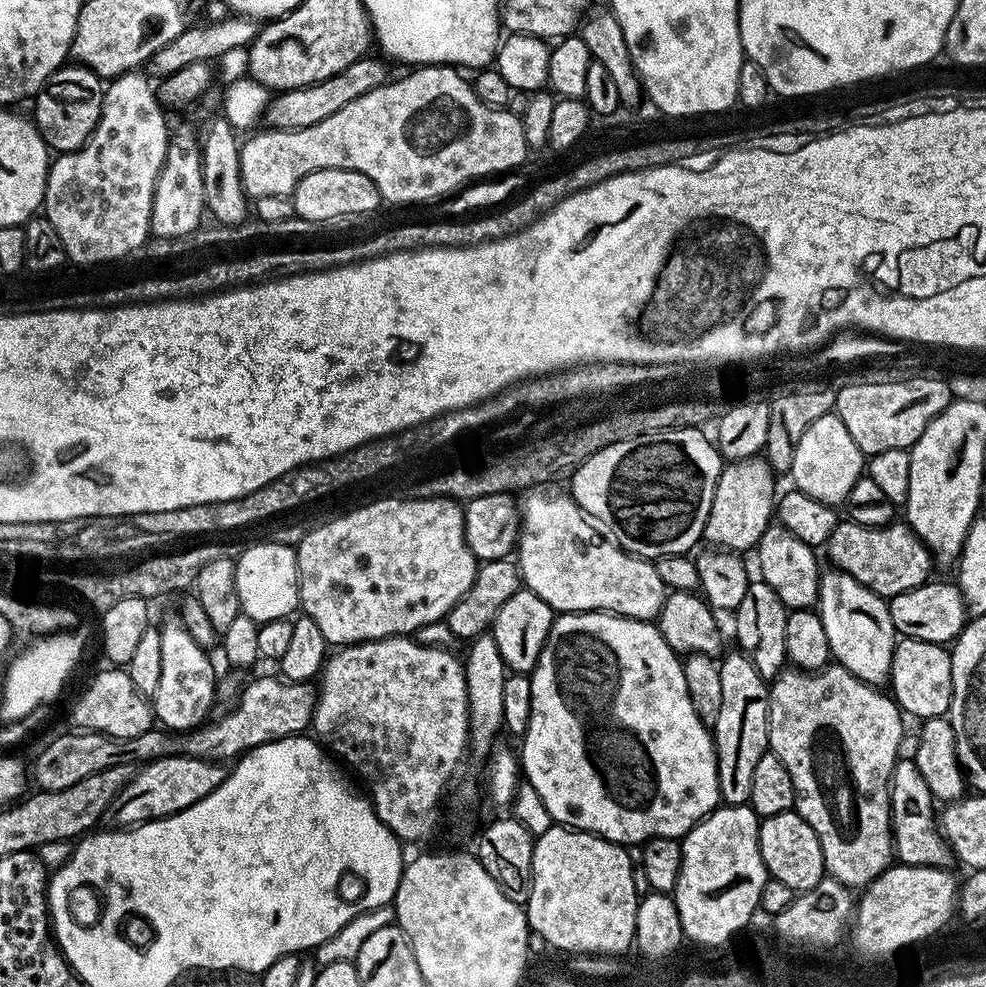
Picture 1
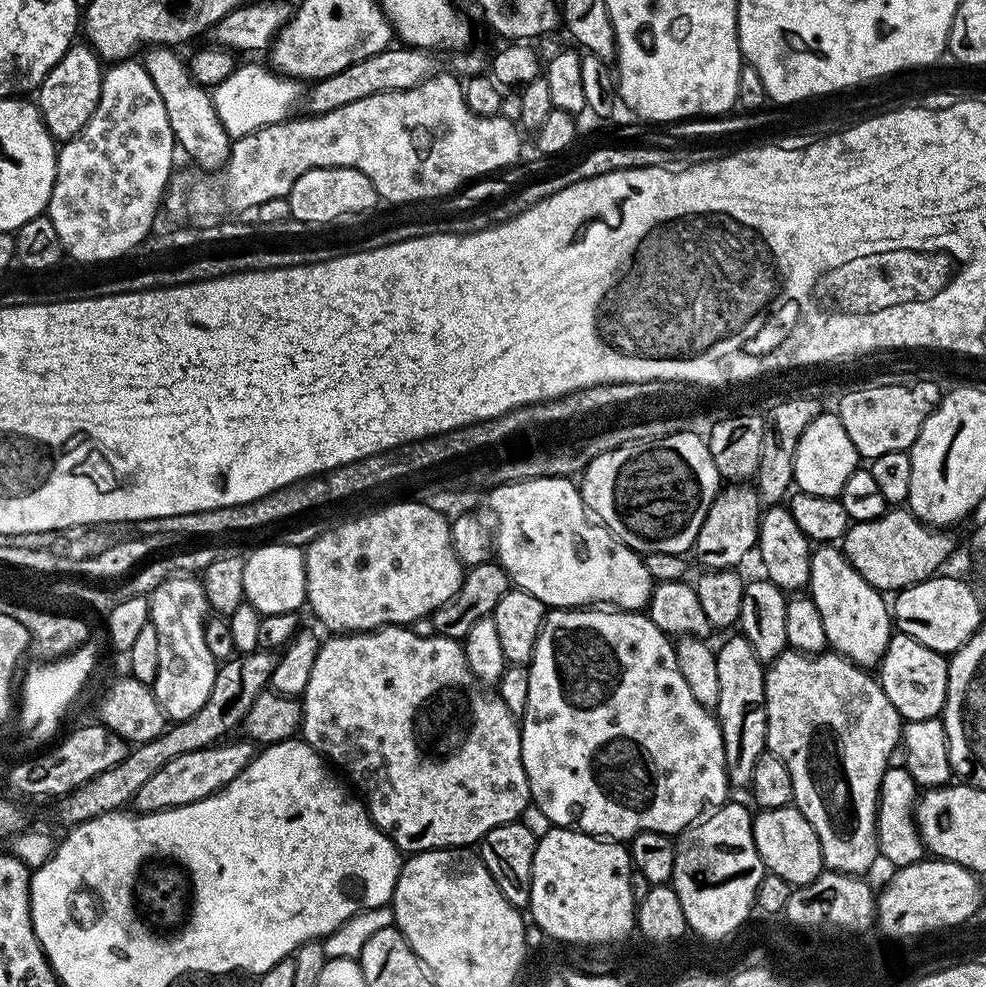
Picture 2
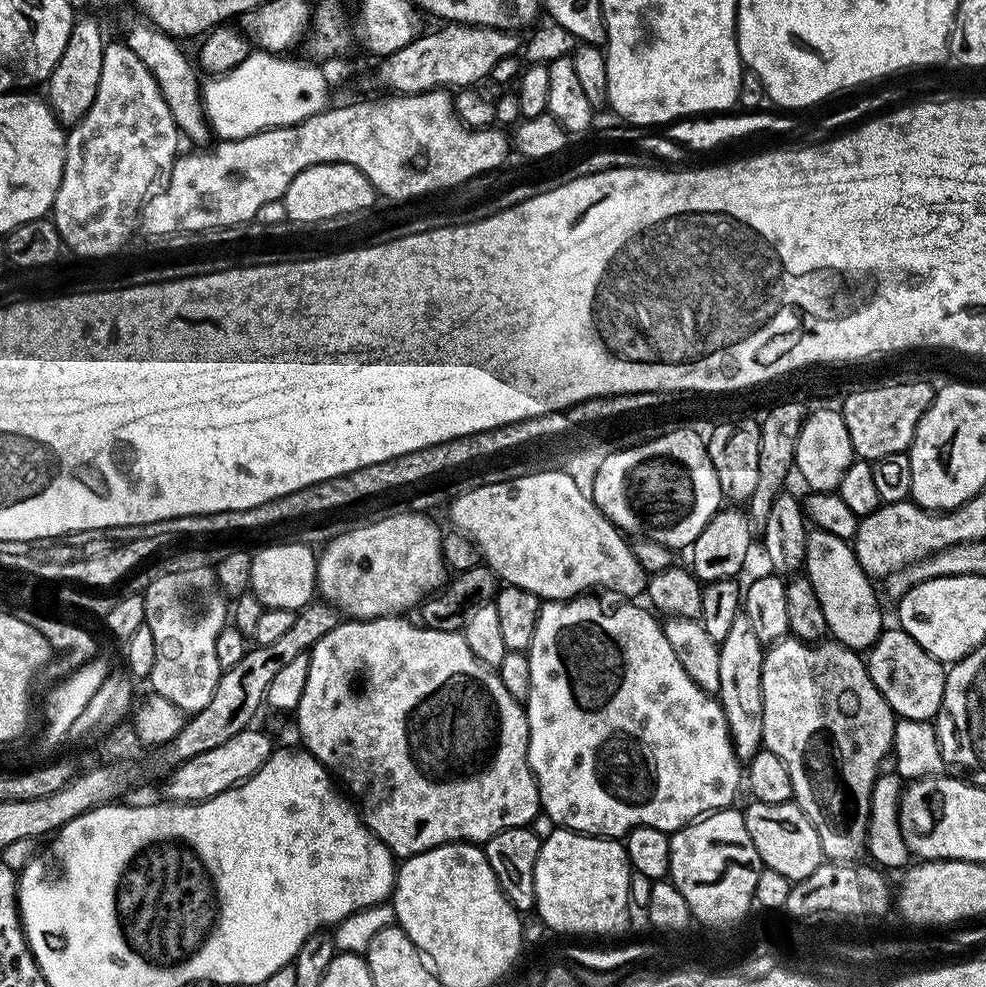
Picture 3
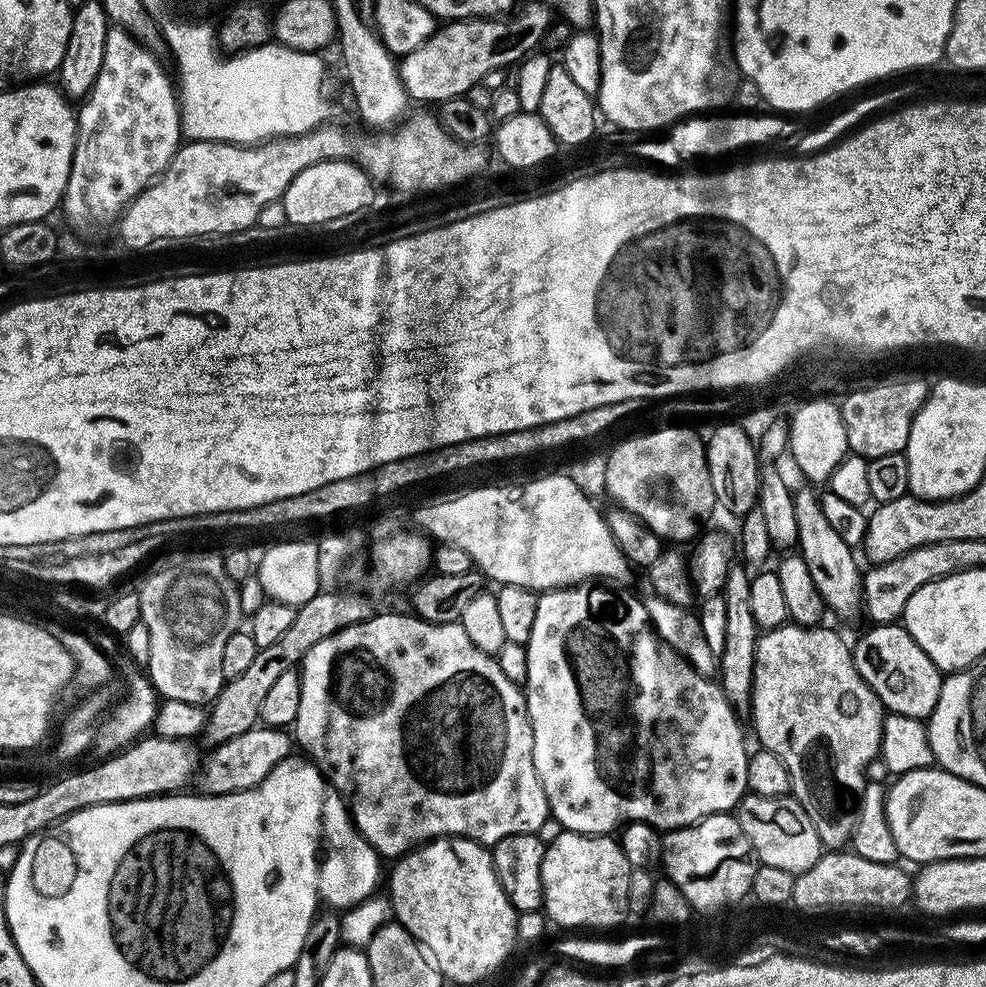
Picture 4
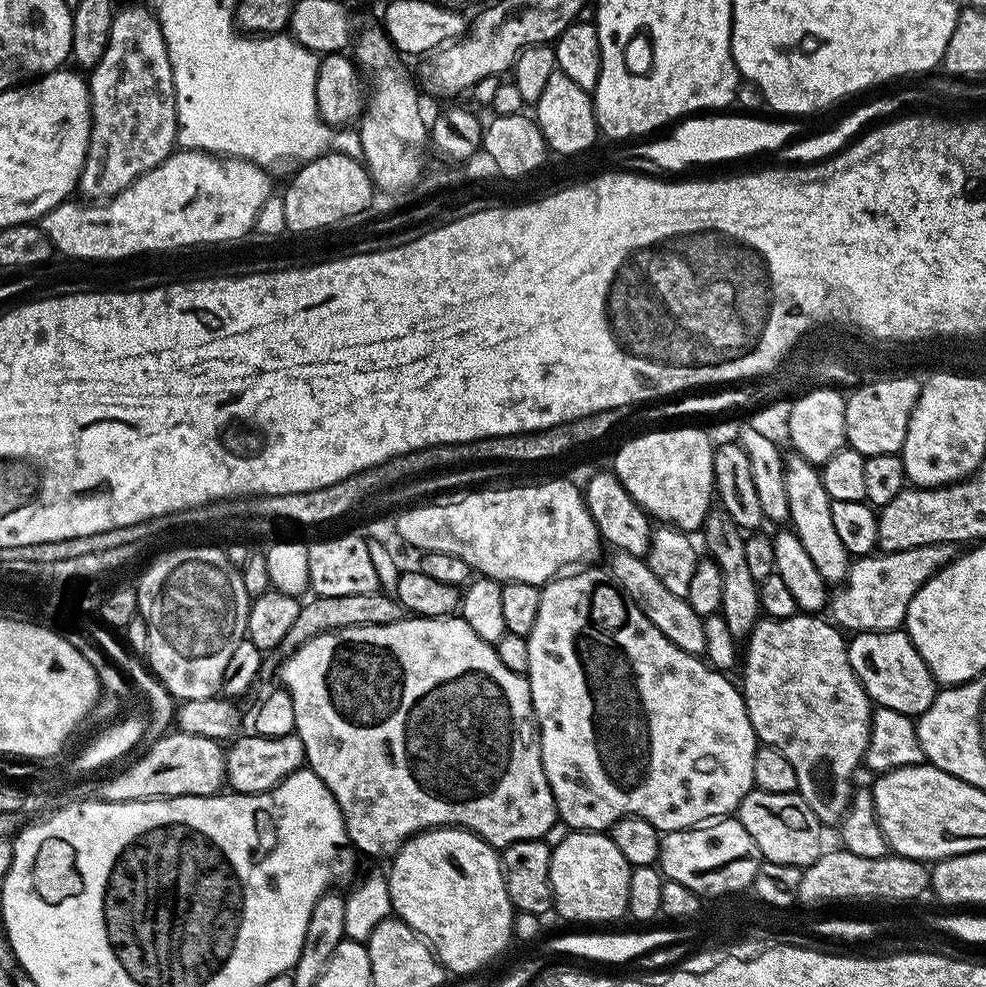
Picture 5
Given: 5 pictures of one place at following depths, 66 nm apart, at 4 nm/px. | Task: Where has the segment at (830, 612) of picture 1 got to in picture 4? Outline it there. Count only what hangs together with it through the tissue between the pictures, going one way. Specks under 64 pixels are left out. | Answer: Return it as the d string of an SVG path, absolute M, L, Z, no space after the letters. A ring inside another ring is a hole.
M811 487L808 488L795 493L794 512L798 518L798 534L800 535L798 555L804 559L806 567L814 577L814 586L818 586L818 594L822 594L825 609L830 610L831 615L833 612L834 615L841 616L844 620L856 620L862 616L862 568L856 565L857 553L850 546L846 546L846 542L842 542L842 534L838 534L838 530L830 526L826 514L822 514L820 496L812 493Z

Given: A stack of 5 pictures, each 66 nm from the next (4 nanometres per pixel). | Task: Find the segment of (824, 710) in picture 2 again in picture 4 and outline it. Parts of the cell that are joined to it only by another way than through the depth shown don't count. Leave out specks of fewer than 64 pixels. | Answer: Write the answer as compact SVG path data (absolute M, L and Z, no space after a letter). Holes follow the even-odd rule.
M786 623L781 628L767 629L756 641L756 657L754 658L754 686L752 687L752 706L750 717L752 724L756 727L756 736L759 747L770 750L786 762L786 770L790 770L792 779L791 795L800 803L802 810L810 814L810 822L814 822L814 830L818 830L818 838L821 845L828 850L840 850L851 841L854 834L854 826L858 822L860 813L860 796L864 793L866 766L872 760L879 757L880 743L882 742L882 730L884 729L884 718L886 709L883 702L874 694L874 690L858 674L854 666L854 658L849 641L844 641L836 632L831 632L828 626L817 626L814 628L804 628L801 624Z

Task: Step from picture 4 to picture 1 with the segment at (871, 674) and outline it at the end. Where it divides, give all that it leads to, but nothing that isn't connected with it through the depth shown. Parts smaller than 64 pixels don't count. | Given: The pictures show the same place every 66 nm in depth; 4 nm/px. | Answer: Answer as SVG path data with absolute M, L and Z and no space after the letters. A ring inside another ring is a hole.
M897 639L892 674L891 695L900 706L901 713L909 717L920 716L921 721L944 716L952 705L952 653L945 645L925 640Z

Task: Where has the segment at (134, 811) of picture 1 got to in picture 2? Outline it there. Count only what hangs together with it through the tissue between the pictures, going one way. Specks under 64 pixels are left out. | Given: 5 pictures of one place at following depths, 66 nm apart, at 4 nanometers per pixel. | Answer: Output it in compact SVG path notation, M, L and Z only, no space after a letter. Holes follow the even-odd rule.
M240 738L237 744L228 743L232 742L221 742L210 748L194 750L190 754L178 754L178 758L166 762L166 766L162 766L162 770L158 770L158 774L154 774L154 778L150 778L142 786L142 790L138 790L134 801L135 811L143 814L186 806L190 802L212 796L220 788L234 782L234 778L238 778L238 774L242 774L242 770L246 770L246 766L252 761L254 748L244 738Z

